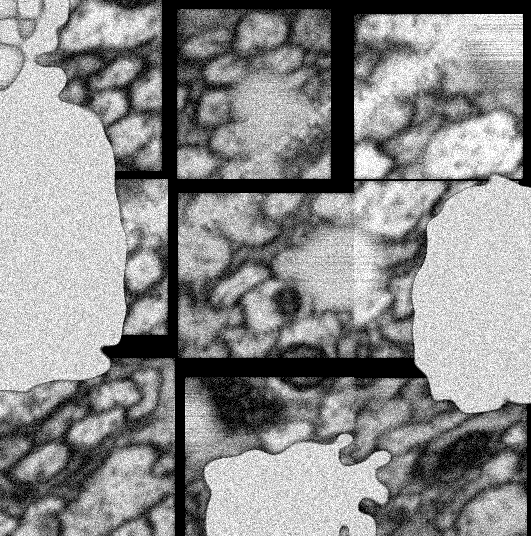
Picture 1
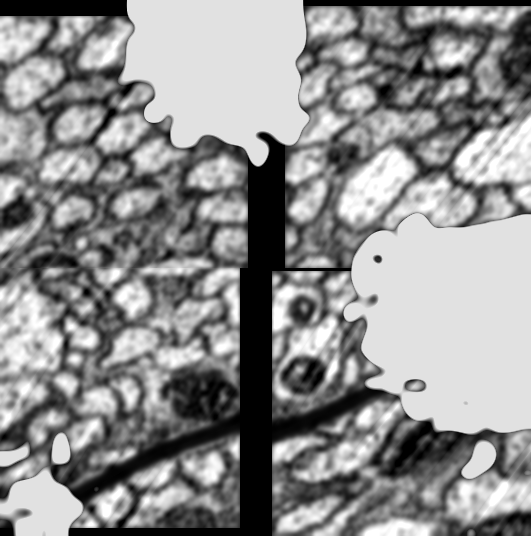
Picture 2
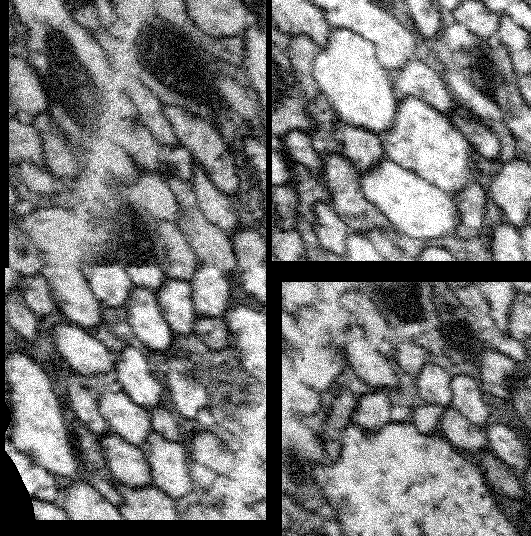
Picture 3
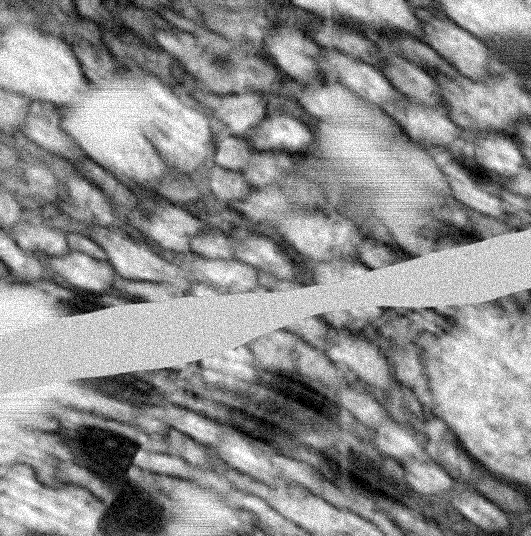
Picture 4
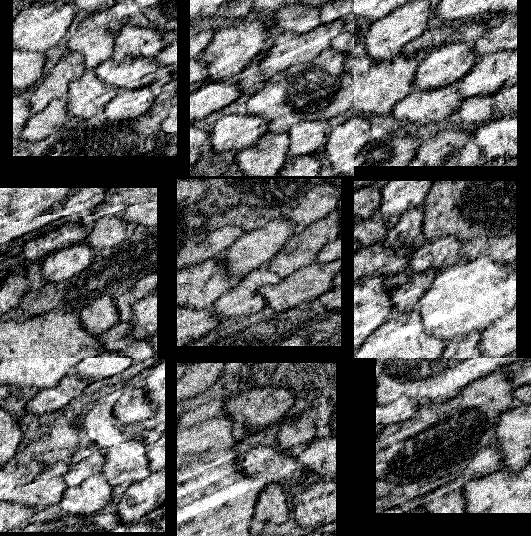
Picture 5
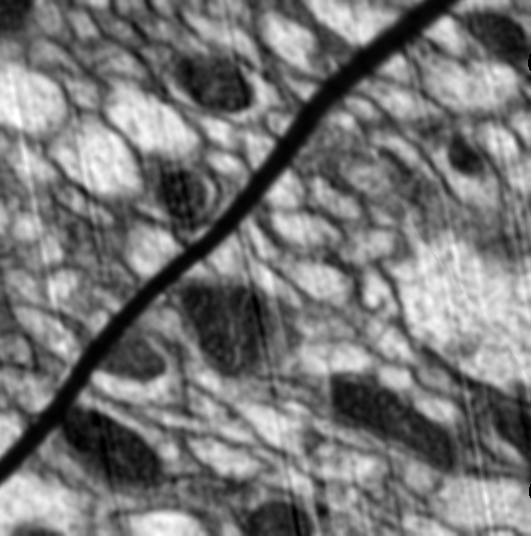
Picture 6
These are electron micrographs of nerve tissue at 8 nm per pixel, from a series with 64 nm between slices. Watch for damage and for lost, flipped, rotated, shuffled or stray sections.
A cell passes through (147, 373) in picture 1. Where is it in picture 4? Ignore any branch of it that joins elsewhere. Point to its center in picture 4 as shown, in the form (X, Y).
(365, 409)

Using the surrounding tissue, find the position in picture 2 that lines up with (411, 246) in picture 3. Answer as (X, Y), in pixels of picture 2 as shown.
(339, 169)

